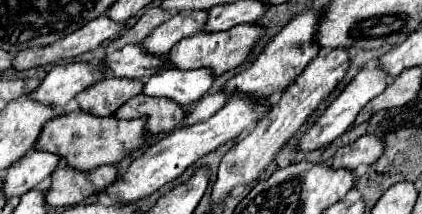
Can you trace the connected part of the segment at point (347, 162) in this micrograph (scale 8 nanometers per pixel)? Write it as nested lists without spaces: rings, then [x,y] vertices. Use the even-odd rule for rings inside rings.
[[[361,136],[353,144],[347,144],[337,150],[333,156],[333,170],[355,170],[361,164],[373,164],[383,154],[383,146],[379,138]]]

